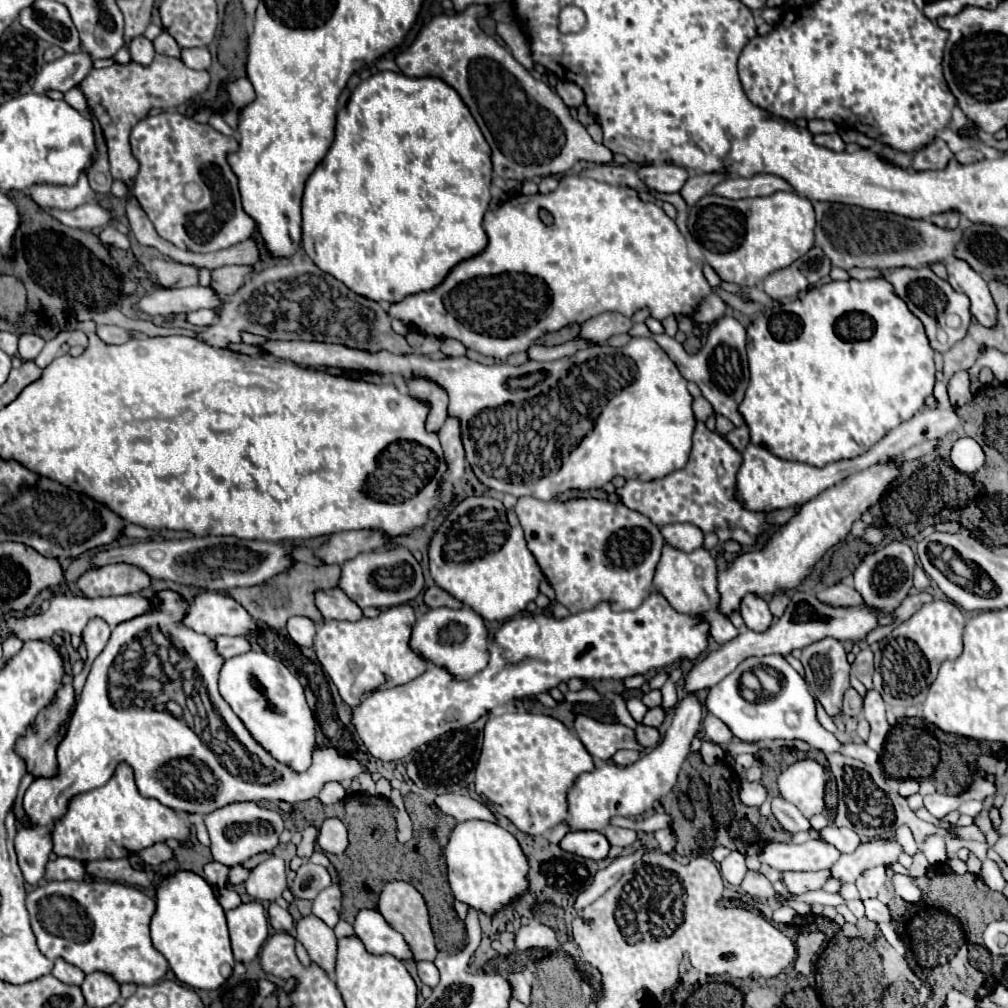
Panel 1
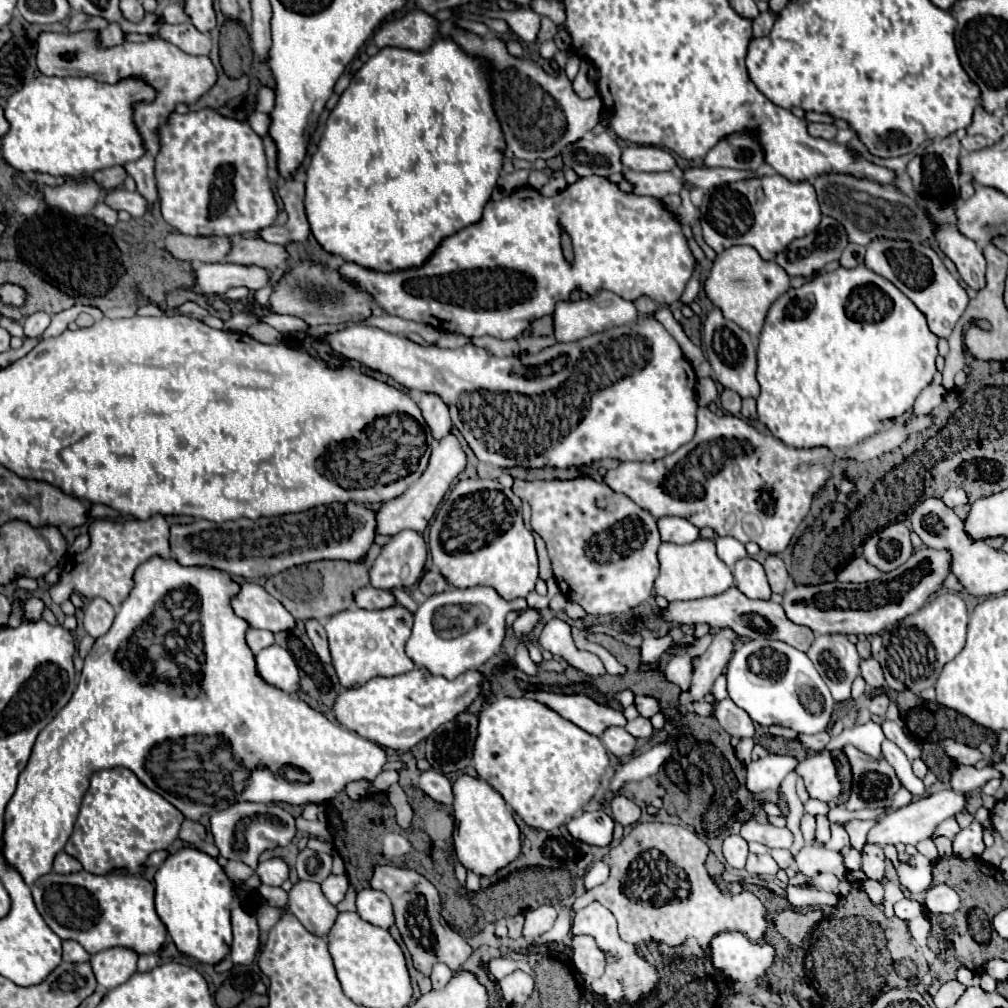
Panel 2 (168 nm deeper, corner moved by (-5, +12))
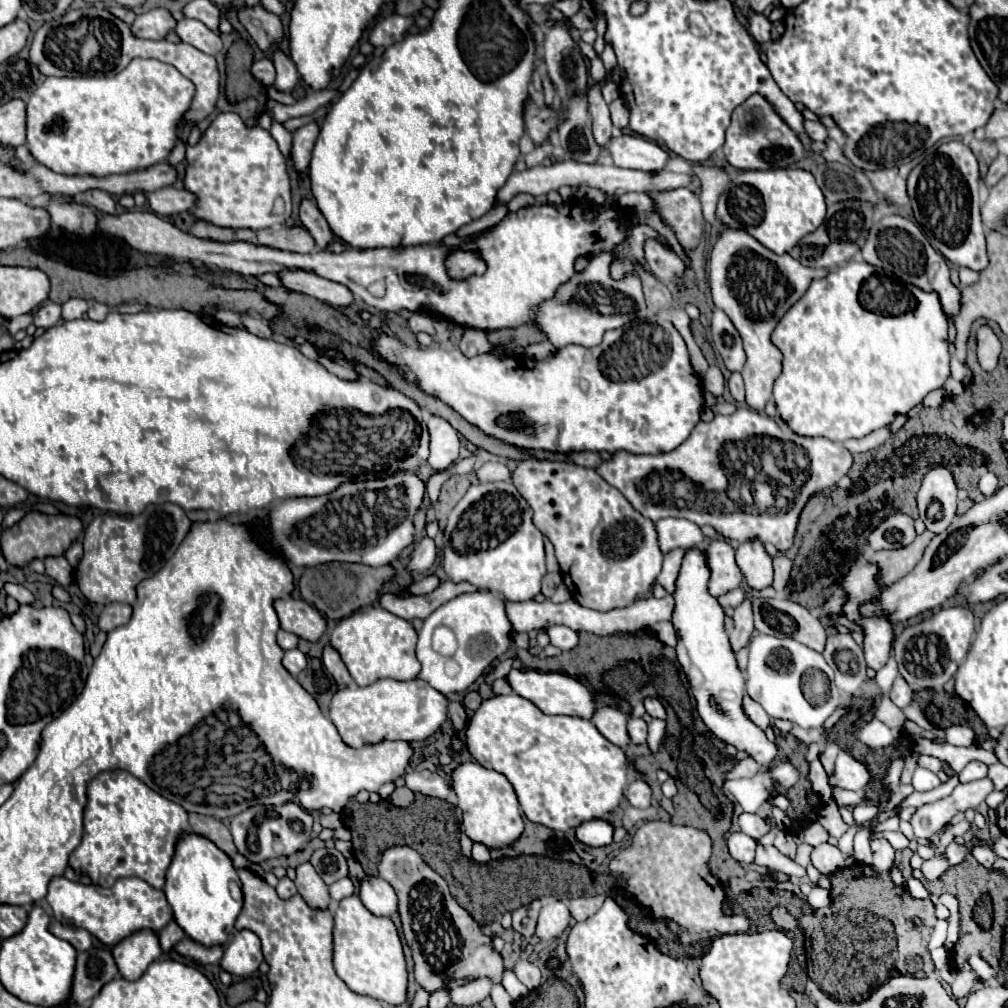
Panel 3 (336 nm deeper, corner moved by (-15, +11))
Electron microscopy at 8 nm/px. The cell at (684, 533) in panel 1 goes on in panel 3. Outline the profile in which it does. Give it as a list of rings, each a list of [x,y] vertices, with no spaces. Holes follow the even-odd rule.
[[[662,518],[656,522],[656,530],[658,544],[664,554],[672,548],[692,548],[704,542],[700,526],[684,518]]]

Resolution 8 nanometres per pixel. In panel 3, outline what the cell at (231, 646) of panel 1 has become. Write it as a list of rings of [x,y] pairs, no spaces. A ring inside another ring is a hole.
[[[278,630],[276,642],[278,642],[278,646],[280,646],[282,650],[292,650],[292,648],[296,648],[296,644],[298,644],[298,636],[296,636],[296,634],[290,634],[290,632],[286,632],[286,630]]]

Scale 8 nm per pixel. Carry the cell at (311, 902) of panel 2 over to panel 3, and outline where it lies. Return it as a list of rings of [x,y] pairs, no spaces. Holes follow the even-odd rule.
[[[306,862],[306,864],[300,864],[296,868],[296,888],[298,888],[298,894],[306,900],[306,904],[310,908],[320,908],[320,910],[326,910],[332,906],[332,898],[330,898],[330,892],[328,892],[328,886],[324,884],[324,880],[316,874],[316,870]]]

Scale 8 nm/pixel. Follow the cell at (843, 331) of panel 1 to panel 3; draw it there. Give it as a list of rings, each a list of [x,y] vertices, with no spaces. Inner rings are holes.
[[[850,260],[838,270],[830,272],[826,278],[814,280],[808,288],[808,292],[780,318],[778,326],[772,332],[772,344],[782,352],[782,374],[774,382],[774,400],[776,408],[780,412],[780,418],[786,422],[786,426],[800,434],[800,436],[824,436],[836,442],[844,442],[848,438],[864,438],[870,432],[888,426],[898,414],[910,412],[916,404],[924,400],[924,396],[936,388],[942,388],[946,378],[950,376],[950,356],[948,356],[948,320],[940,308],[938,296],[934,292],[922,292],[920,288],[912,284],[902,284],[896,276],[884,272],[882,268],[876,268],[864,260]]]

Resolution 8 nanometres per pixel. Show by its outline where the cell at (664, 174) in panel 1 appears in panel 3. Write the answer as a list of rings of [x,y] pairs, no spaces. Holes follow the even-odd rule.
[[[622,134],[618,138],[612,138],[608,144],[608,152],[616,166],[650,172],[662,170],[670,158],[668,152],[656,142],[634,134]]]

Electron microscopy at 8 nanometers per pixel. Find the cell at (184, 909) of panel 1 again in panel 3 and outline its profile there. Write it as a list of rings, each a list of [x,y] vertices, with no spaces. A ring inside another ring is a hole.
[[[188,834],[178,840],[172,864],[166,872],[164,894],[178,926],[202,946],[222,946],[234,932],[234,922],[242,910],[242,884],[232,860],[210,840]]]

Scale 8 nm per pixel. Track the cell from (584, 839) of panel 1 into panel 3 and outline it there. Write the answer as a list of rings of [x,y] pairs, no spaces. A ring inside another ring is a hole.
[[[588,820],[576,828],[576,838],[588,846],[610,846],[614,826],[606,820]]]

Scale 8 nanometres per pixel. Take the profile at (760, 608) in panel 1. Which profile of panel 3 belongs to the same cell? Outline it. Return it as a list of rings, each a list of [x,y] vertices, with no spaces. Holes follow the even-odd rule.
[[[758,540],[740,544],[736,550],[736,562],[752,590],[764,590],[772,586],[772,558]]]

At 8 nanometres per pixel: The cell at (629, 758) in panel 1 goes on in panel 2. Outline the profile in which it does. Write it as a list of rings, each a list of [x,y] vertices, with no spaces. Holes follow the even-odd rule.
[[[608,727],[602,735],[600,741],[606,749],[610,749],[616,757],[628,757],[634,751],[636,739],[624,729],[624,727]]]

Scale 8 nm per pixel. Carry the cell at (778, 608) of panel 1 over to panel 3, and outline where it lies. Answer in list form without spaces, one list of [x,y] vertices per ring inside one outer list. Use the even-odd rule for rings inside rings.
[[[776,556],[774,558],[774,582],[772,582],[772,588],[782,594],[786,584],[788,584],[788,578],[790,578],[790,570],[792,570],[792,562],[786,558],[786,556]]]

